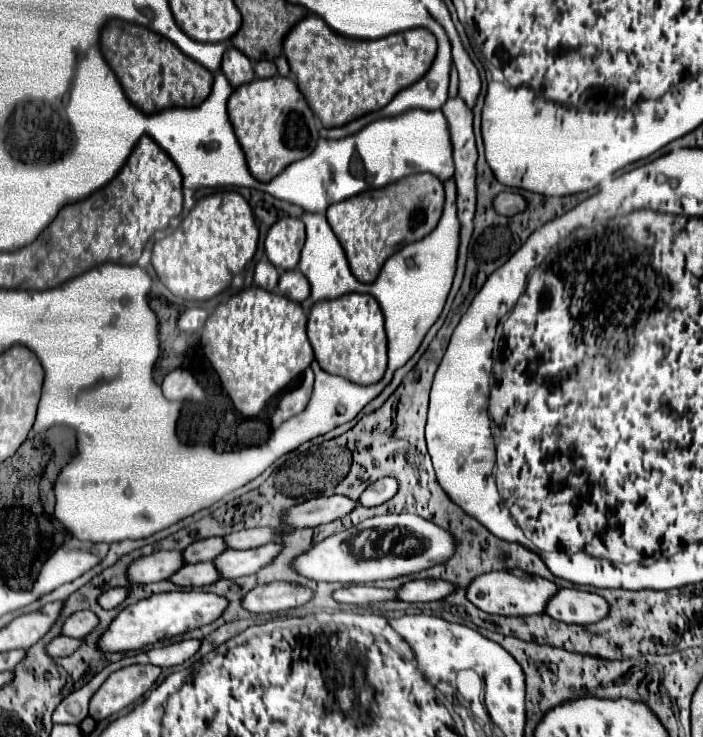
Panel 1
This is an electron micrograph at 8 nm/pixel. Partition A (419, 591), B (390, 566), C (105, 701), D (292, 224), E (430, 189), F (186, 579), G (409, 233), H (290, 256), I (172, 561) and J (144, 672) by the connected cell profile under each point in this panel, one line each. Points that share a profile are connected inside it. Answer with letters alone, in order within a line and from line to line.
A
B
C J
D H
E G
F
I

